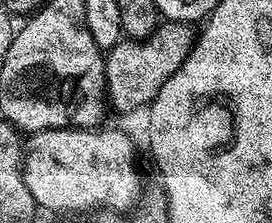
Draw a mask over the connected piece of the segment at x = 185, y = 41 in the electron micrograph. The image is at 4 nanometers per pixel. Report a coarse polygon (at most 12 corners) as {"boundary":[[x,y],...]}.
{"boundary":[[164,20],[108,48],[105,88],[124,114],[148,106],[190,55],[187,23]]}

